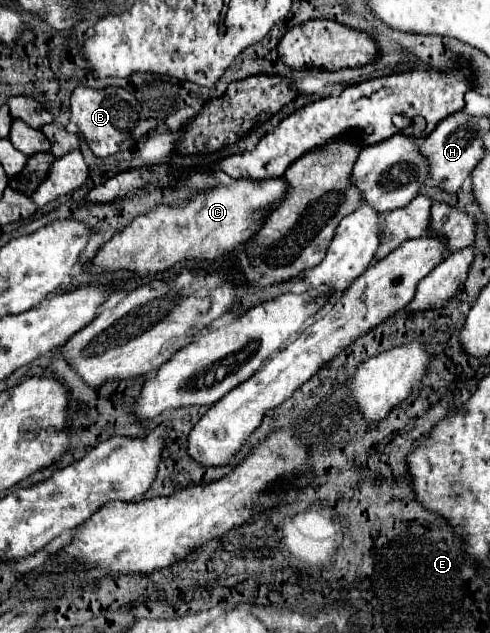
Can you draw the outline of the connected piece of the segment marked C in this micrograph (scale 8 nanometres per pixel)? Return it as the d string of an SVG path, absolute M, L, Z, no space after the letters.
M234 179L230 185L218 185L206 193L198 193L182 207L158 205L104 243L90 267L96 273L130 271L136 277L146 277L148 273L162 273L184 261L214 261L254 237L262 225L264 209L282 201L286 191L288 185L284 179Z

